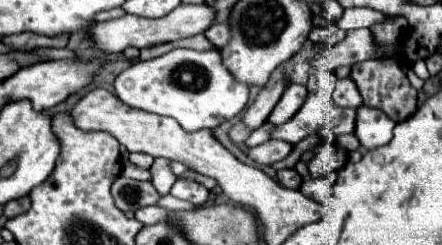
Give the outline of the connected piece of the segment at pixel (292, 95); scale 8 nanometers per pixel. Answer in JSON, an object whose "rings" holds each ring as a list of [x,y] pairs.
{"rings":[[[289,83],[279,99],[279,103],[275,105],[273,113],[269,115],[269,123],[271,125],[281,125],[285,121],[289,121],[303,105],[307,97],[307,87],[299,85],[299,83]]]}

